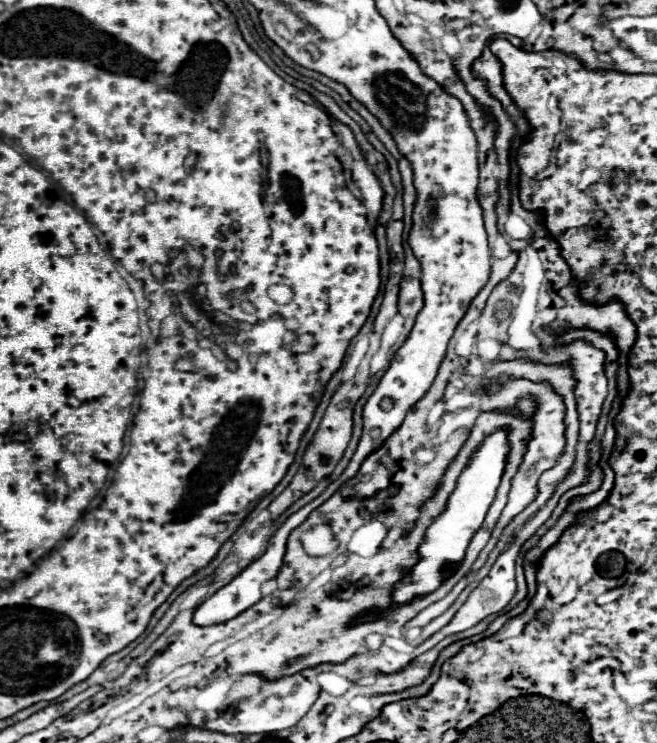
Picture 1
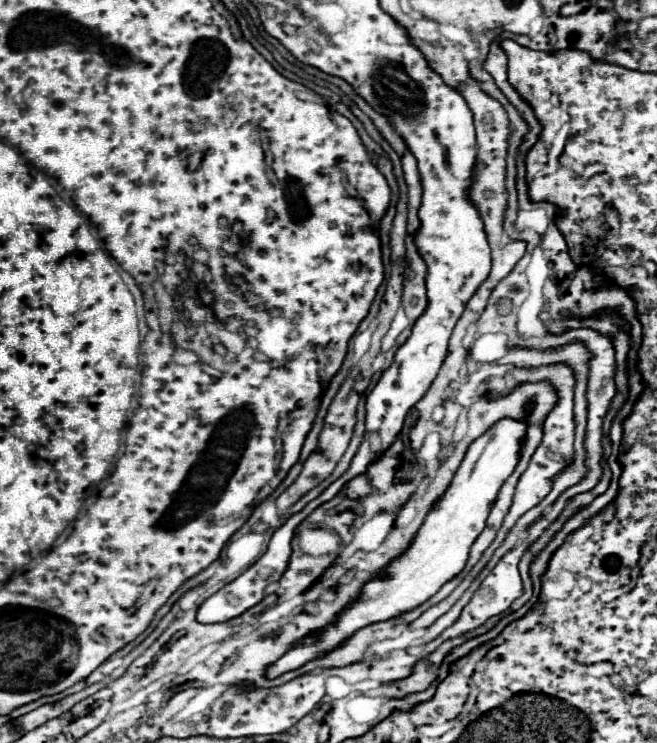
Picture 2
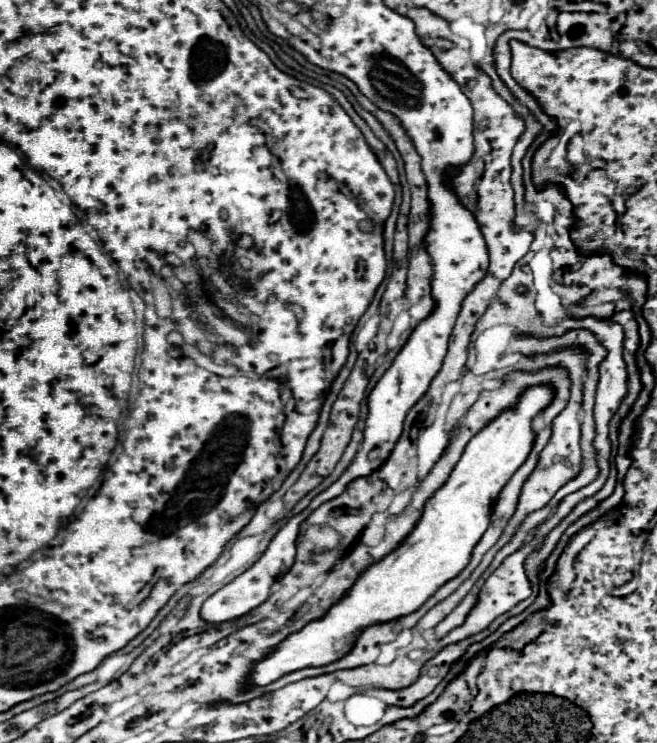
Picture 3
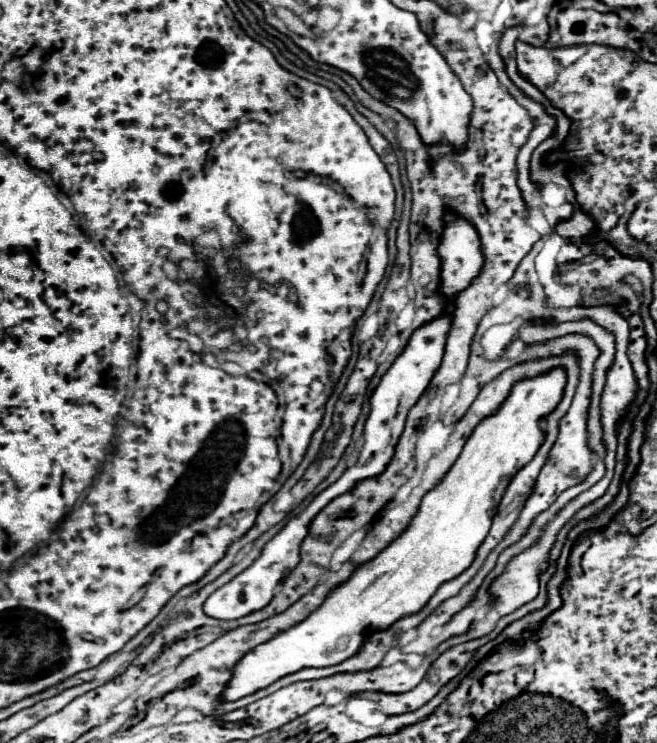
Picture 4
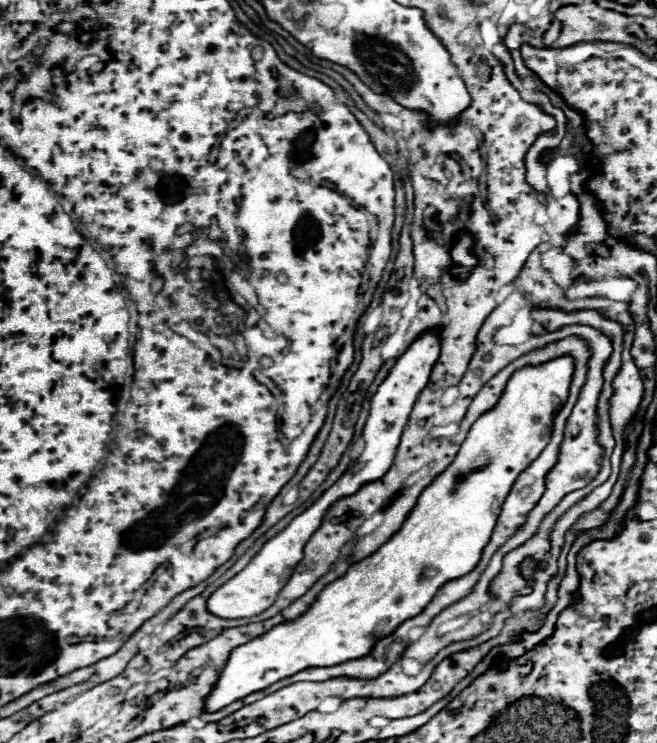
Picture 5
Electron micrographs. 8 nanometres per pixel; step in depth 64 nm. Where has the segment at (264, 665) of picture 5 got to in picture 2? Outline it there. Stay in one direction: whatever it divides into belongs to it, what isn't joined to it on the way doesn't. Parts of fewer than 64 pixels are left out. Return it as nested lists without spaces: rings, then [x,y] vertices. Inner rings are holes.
[[[506,418],[496,422],[484,436],[474,440],[464,456],[464,462],[454,474],[450,488],[426,516],[412,546],[400,558],[390,562],[388,576],[366,582],[360,598],[354,604],[350,604],[334,624],[330,624],[326,630],[318,634],[306,636],[294,650],[286,652],[276,664],[268,668],[268,678],[276,678],[288,670],[300,668],[304,662],[312,658],[326,654],[328,650],[336,648],[342,640],[346,640],[356,630],[368,624],[390,620],[402,612],[416,608],[418,604],[434,596],[448,580],[460,574],[468,560],[468,550],[472,542],[486,526],[488,512],[496,500],[500,486],[514,472],[520,452],[520,438],[524,436],[524,432],[524,424]]]

